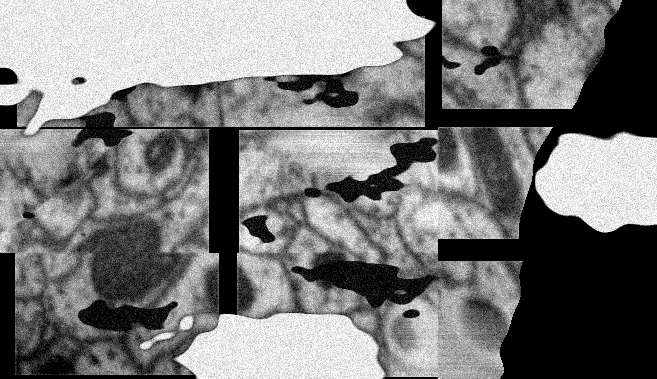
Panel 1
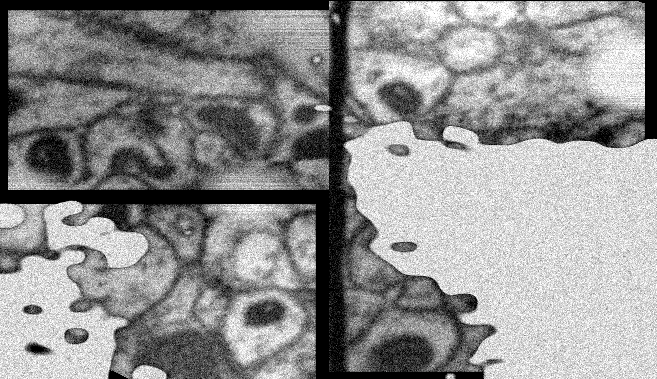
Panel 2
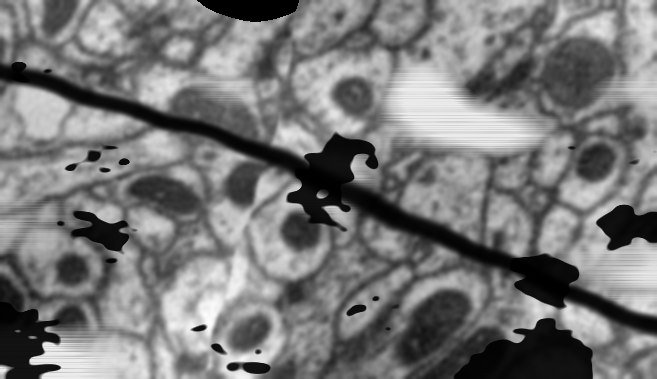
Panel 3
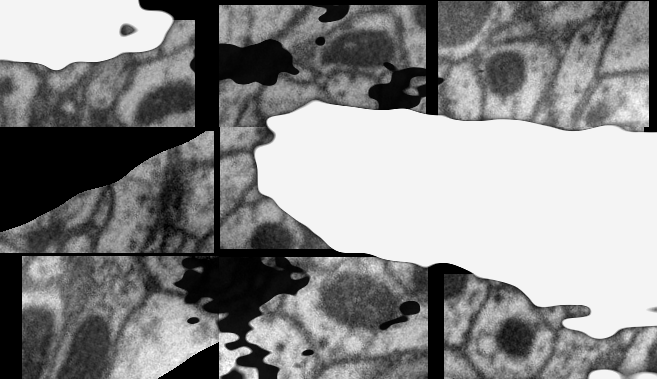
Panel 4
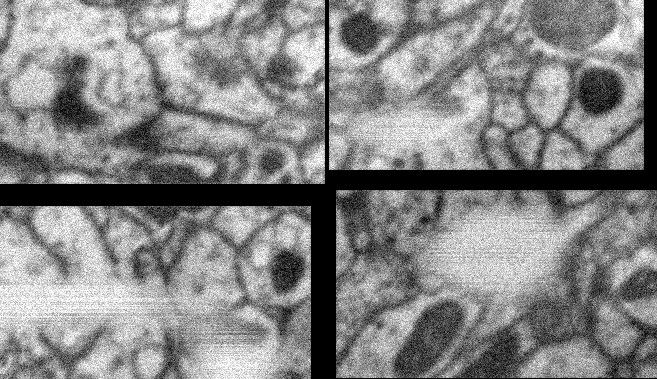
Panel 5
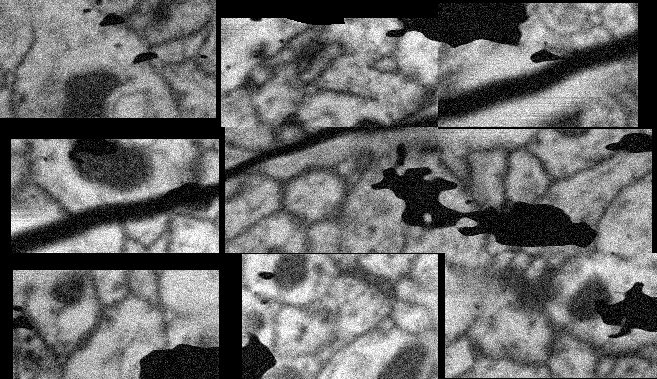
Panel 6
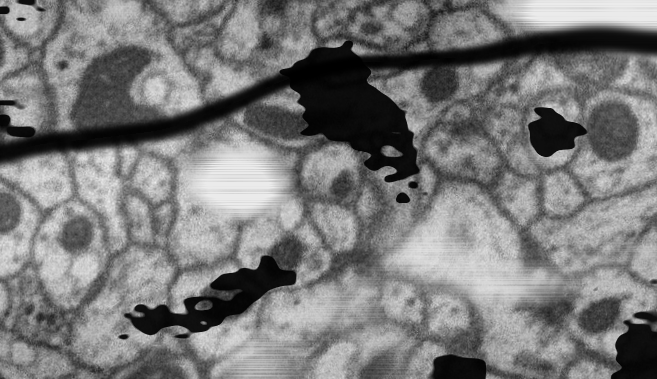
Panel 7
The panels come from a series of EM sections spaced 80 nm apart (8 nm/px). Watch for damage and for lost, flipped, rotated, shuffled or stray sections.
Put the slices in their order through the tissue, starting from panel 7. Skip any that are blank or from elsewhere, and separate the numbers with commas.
7, 6, 5, 4, 3, 2, 1

